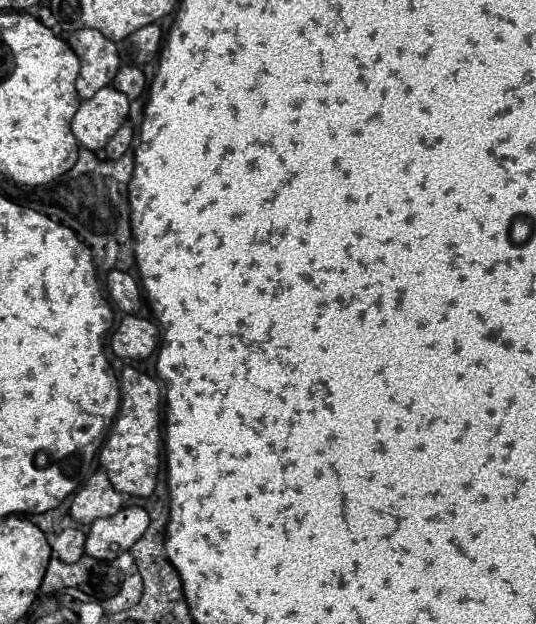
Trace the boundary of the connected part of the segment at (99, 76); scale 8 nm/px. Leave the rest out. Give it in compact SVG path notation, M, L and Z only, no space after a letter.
M80 29L68 37L68 45L80 59L82 69L76 79L76 91L82 101L92 99L98 89L108 85L106 73L118 71L116 45L96 29Z

